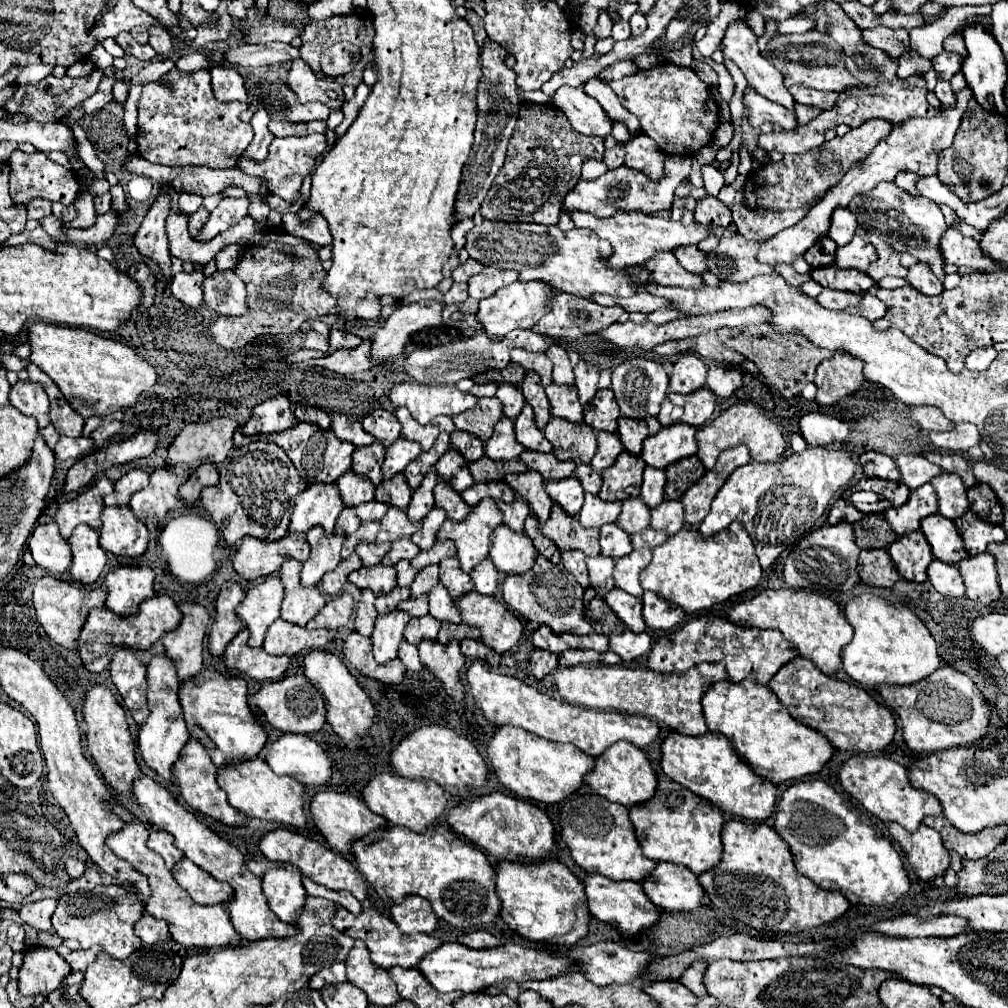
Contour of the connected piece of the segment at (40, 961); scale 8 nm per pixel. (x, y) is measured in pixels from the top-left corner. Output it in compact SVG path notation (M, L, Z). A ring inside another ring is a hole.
M32 948L24 952L24 964L20 968L20 994L22 996L48 996L50 992L66 986L70 964L50 948Z

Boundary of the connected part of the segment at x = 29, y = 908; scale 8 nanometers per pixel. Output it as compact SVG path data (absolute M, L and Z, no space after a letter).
M44 898L34 904L24 904L18 910L18 914L28 926L32 926L36 930L50 930L52 928L50 918L52 918L54 910L56 910L56 898Z

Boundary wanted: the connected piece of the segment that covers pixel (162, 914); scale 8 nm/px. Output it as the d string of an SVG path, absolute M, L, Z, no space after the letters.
M116 806L114 810L122 818L126 818L126 826L124 826L124 830L120 830L116 834L110 834L106 844L108 844L108 848L116 856L120 856L122 860L128 860L138 872L142 872L150 880L152 896L146 902L146 912L152 914L154 918L160 918L160 920L168 922L172 940L176 940L184 948L210 948L210 950L218 950L218 948L242 946L242 938L240 938L240 934L236 934L236 930L234 930L234 926L230 922L228 912L222 910L220 904L216 904L216 906L200 906L192 898L188 898L186 890L180 888L178 882L174 880L174 876L166 870L164 860L146 846L148 826L142 824L138 818L134 822L134 816L124 806Z

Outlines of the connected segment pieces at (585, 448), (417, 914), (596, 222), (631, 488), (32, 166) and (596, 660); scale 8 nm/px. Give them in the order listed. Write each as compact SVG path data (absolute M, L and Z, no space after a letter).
M552 418L544 428L546 440L554 446L552 454L564 460L590 462L596 454L596 434L590 426Z
M408 896L404 902L390 908L392 920L398 924L402 932L422 932L432 934L438 926L438 918L432 912L428 900L420 896Z
M630 210L630 212L624 212L624 214L614 214L614 216L608 216L608 218L596 218L592 214L570 214L570 216L572 216L576 228L590 228L600 238L604 238L612 244L612 256L604 258L604 262L612 264L614 268L632 268L632 266L644 264L648 258L654 256L654 250L672 252L678 246L698 244L712 230L708 226L700 226L698 222L694 222L690 226L682 226L680 222L672 222L672 220L660 218L660 216L640 214L638 210Z
M626 450L616 458L616 462L602 470L602 488L598 496L608 502L622 502L626 498L636 498L640 494L642 472L646 464L640 456L628 454Z
M22 150L12 152L12 170L10 170L10 196L14 204L28 204L32 198L44 198L50 202L60 202L70 206L74 198L80 194L80 186L76 174L62 168L56 162L50 162L44 154L26 154Z
M566 650L564 654L560 654L562 668L576 666L576 664L600 664L600 662L602 662L602 654L594 650Z

